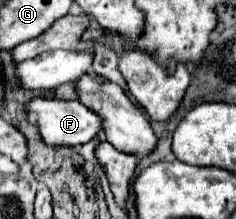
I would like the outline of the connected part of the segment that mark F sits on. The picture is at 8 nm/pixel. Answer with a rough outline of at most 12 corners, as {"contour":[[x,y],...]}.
{"contour":[[37,96],[27,102],[43,142],[77,146],[101,130],[77,100]]}

